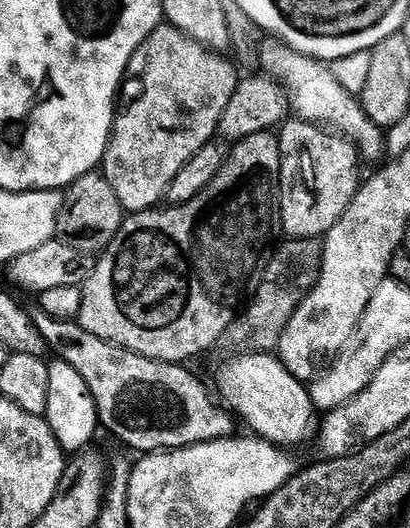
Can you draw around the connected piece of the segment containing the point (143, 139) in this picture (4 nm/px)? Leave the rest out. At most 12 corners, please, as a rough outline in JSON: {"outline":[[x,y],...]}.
{"outline":[[178,26],[129,60],[101,163],[124,211],[168,197],[240,79]]}

